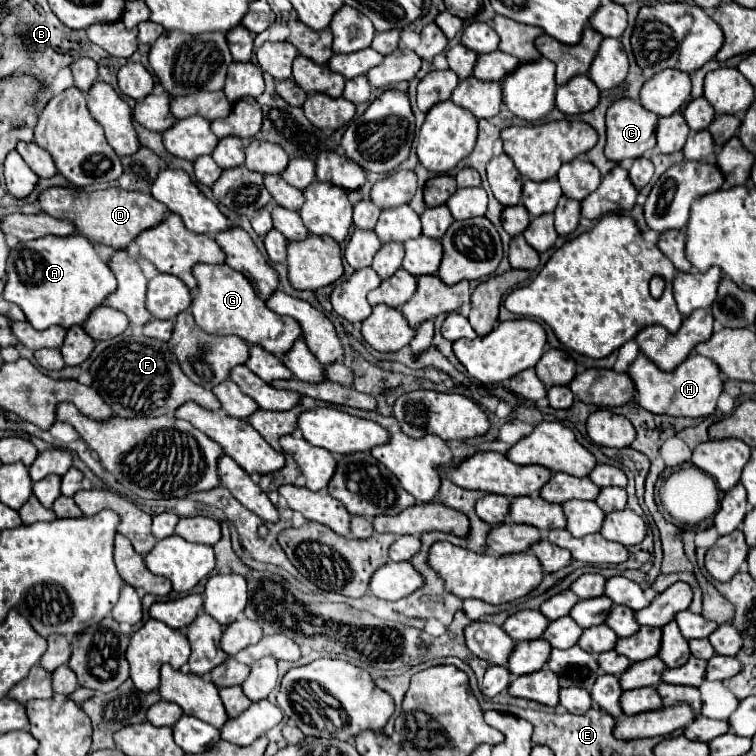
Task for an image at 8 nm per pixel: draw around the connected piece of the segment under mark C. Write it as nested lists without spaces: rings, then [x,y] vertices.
[[[620,99],[616,103],[612,103],[606,111],[606,147],[604,147],[604,155],[610,161],[620,163],[622,159],[638,159],[642,157],[648,149],[652,149],[656,145],[656,129],[658,117],[650,111],[646,111],[640,101],[630,101],[630,99]]]

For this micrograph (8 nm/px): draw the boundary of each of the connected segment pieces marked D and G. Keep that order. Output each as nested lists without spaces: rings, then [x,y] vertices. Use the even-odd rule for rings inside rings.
[[[52,187],[40,195],[40,207],[54,219],[72,221],[78,233],[88,237],[90,241],[104,243],[112,249],[126,249],[140,231],[156,227],[164,221],[168,213],[168,209],[164,209],[164,205],[160,205],[160,201],[156,201],[152,195],[140,191],[126,191],[120,187],[108,187],[94,193],[86,193],[82,189]]]
[[[198,263],[194,267],[194,277],[198,281],[198,293],[192,301],[192,315],[196,319],[196,325],[204,331],[214,335],[238,335],[248,345],[260,345],[262,349],[278,357],[288,353],[288,349],[292,349],[292,345],[302,339],[300,325],[292,317],[272,313],[266,303],[256,297],[252,283],[238,271],[232,271],[228,265]]]

